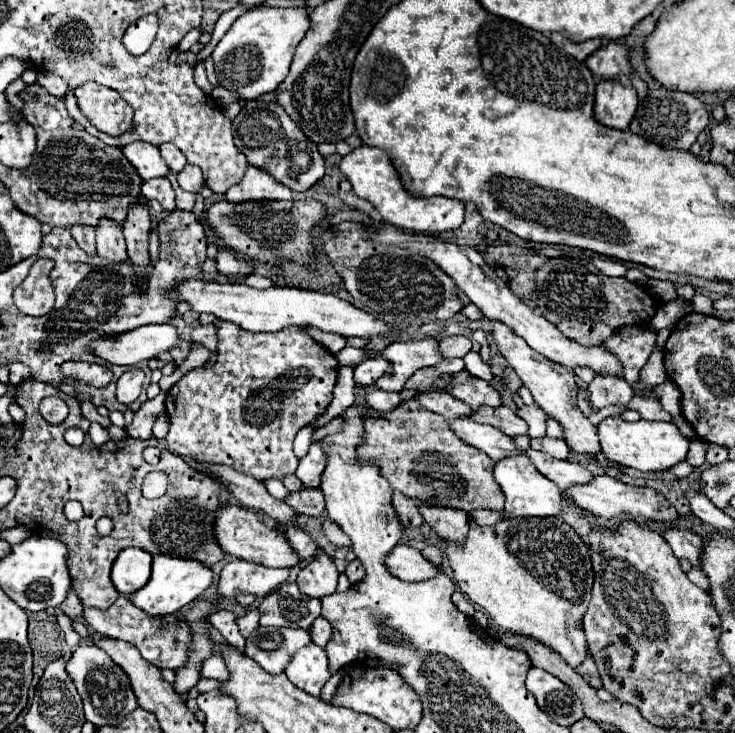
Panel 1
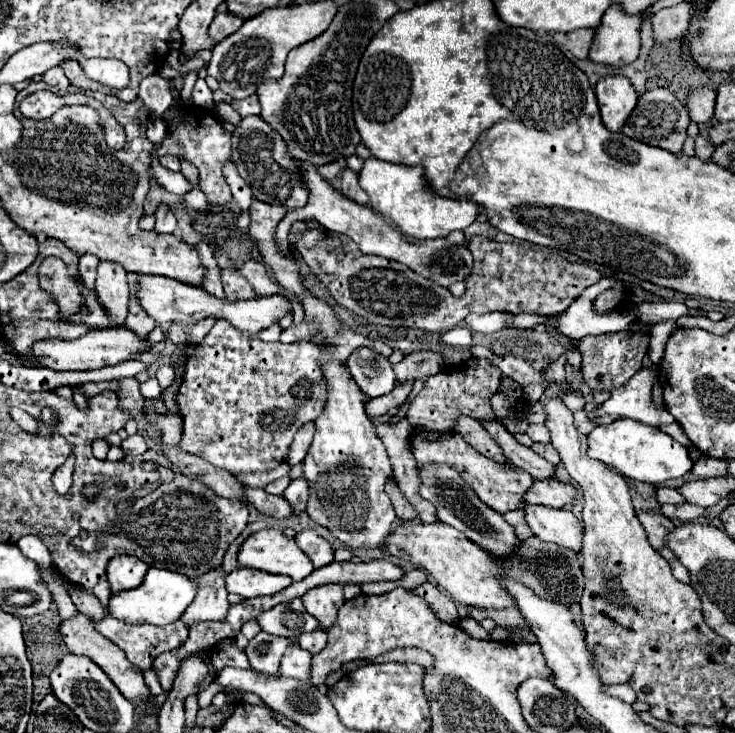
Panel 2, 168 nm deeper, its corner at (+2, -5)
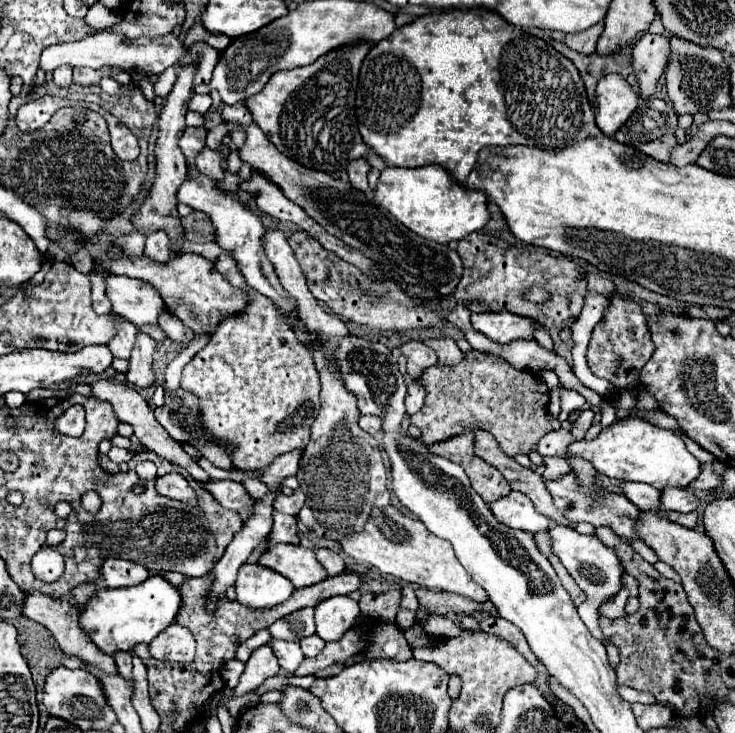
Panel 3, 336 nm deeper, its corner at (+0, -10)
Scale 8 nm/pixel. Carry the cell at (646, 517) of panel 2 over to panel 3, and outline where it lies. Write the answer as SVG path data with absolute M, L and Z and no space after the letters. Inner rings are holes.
M566 474L566 476L556 478L556 480L546 480L544 484L546 484L548 492L552 494L554 506L556 506L556 508L564 514L564 518L568 518L572 524L588 522L588 524L592 524L592 526L610 526L610 528L614 528L614 530L616 530L620 536L624 536L624 538L640 540L638 530L636 530L636 522L638 522L638 518L640 518L640 508L634 506L626 496L608 492L604 500L594 502L594 500L590 498L590 494L576 484L574 474Z

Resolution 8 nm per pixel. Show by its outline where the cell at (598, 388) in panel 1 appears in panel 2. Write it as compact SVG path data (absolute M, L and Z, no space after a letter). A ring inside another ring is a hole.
M632 323L630 329L608 333L608 335L588 335L576 341L576 349L582 355L582 377L584 383L594 391L612 391L624 385L632 375L642 369L642 359L650 345L650 327L644 323Z

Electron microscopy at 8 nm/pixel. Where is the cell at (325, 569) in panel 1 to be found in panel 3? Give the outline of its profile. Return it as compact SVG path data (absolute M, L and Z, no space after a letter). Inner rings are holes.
M334 596L322 600L314 608L314 618L316 618L316 634L326 640L340 640L344 632L356 622L360 616L358 602L352 600L350 596Z

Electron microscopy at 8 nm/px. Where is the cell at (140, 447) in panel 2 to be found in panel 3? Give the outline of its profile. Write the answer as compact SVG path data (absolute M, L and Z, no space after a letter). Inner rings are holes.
M112 446L110 452L108 452L108 458L110 458L112 462L116 462L116 464L120 464L120 462L130 462L130 460L134 458L134 452L132 452L132 450L124 450L124 448Z

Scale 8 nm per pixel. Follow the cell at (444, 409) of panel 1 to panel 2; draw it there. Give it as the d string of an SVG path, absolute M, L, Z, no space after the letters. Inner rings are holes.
M460 417L460 421L458 421L454 431L458 435L462 435L464 441L468 445L472 445L484 457L494 459L496 463L508 463L508 459L504 457L502 449L496 445L496 441L490 437L490 433L480 425L480 421L476 421L472 417Z

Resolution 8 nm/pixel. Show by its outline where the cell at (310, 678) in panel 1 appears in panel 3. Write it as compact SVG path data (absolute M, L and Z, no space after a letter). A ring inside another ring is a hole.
M272 640L274 654L280 662L280 668L288 674L292 674L304 660L304 654L300 650L298 642L284 642L284 640Z

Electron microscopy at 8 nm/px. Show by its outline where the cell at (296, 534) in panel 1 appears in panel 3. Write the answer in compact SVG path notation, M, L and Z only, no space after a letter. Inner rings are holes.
M318 548L314 550L318 562L328 570L328 576L336 576L340 572L346 570L346 562L342 560L342 556L330 548Z

